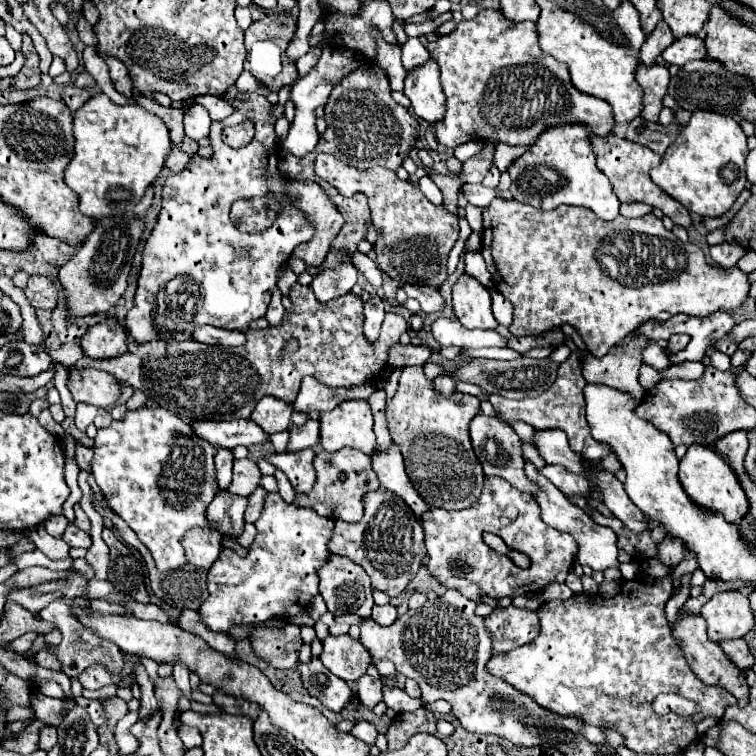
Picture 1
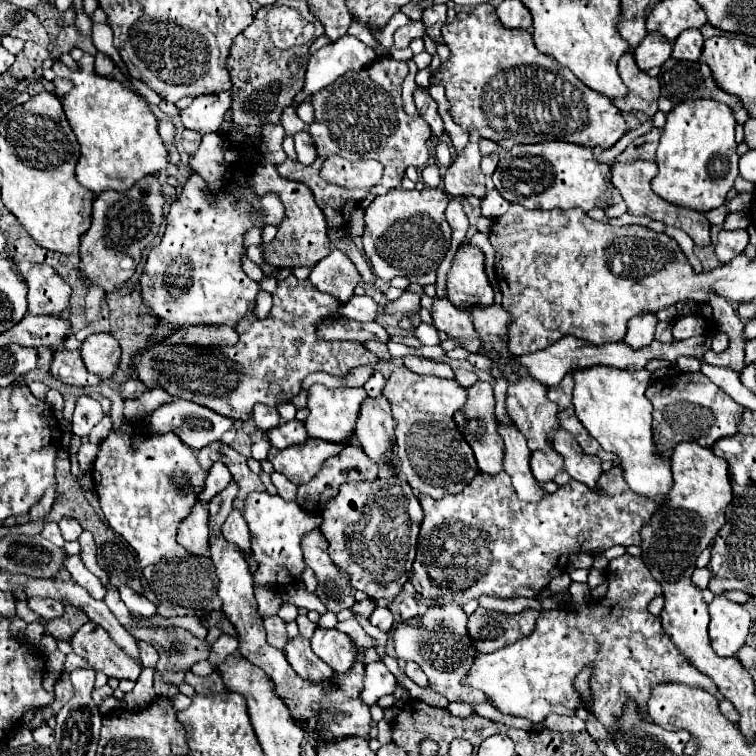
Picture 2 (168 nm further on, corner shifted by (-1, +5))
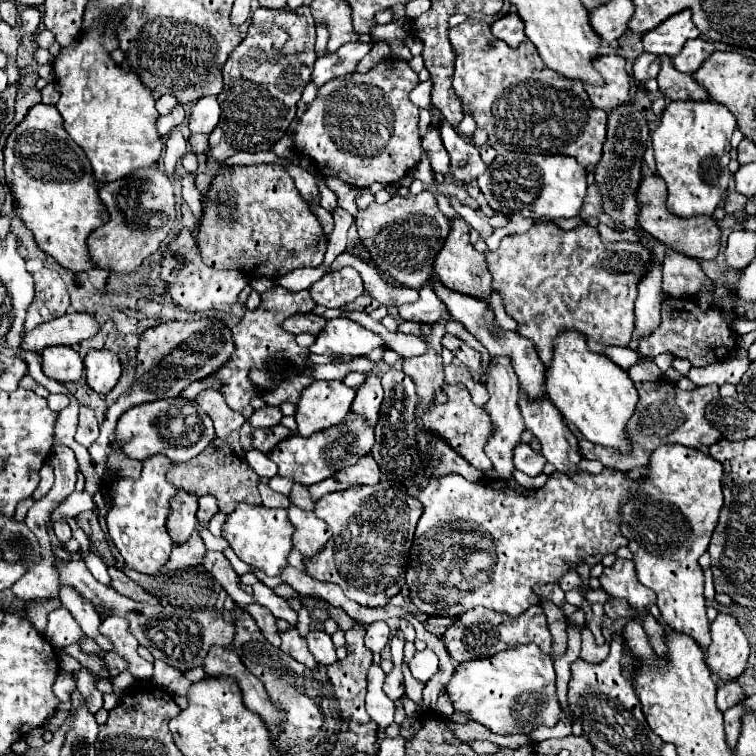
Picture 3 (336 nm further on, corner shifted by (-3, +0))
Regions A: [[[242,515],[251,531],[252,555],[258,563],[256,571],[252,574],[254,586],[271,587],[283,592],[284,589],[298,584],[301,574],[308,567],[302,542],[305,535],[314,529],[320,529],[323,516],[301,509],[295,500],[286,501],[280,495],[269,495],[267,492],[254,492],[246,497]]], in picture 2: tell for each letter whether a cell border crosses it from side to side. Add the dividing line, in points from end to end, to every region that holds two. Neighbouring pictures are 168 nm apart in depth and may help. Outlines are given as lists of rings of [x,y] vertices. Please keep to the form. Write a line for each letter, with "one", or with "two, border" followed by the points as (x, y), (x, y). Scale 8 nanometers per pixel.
A: one

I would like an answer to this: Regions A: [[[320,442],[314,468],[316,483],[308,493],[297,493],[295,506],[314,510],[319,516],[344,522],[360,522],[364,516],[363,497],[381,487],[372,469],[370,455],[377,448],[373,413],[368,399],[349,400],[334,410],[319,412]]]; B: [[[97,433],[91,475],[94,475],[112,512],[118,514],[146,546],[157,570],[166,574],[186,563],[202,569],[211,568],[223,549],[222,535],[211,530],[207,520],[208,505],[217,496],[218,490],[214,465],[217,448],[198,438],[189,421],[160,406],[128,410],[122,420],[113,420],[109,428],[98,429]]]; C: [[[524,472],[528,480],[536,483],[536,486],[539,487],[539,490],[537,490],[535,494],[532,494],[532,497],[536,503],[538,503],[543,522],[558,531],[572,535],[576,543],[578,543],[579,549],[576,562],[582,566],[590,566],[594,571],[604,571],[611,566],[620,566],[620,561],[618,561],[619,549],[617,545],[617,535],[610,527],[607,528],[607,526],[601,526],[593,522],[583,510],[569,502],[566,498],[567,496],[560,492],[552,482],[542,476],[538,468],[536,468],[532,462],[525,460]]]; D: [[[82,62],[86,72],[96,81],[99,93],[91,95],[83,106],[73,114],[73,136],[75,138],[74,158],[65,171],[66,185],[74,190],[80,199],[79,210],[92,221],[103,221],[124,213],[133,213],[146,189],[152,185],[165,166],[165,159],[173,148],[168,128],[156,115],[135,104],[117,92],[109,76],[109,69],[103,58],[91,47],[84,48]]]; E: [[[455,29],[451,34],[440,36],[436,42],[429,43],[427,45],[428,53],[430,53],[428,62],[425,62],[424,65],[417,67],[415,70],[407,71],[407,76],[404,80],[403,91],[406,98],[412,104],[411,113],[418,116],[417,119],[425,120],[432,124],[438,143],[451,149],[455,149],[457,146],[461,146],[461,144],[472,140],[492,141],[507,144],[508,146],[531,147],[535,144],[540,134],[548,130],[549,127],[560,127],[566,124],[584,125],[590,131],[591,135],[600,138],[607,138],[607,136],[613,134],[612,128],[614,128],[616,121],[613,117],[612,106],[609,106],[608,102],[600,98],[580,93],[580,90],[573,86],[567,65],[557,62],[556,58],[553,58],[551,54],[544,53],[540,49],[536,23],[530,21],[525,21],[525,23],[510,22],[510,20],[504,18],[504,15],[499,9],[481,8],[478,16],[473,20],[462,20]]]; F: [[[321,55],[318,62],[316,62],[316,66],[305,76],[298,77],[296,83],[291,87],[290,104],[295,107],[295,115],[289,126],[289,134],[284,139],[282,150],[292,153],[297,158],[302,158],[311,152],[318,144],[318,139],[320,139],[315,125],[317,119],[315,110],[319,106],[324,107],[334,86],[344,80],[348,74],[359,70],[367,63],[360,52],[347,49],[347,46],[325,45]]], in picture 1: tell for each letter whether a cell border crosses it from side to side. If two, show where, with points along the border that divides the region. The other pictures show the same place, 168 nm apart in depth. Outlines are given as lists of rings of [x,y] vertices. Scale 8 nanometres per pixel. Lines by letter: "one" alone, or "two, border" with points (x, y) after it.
A: two, border (319, 448), (335, 451), (347, 446), (359, 449), (369, 455)
B: two, border (209, 528), (192, 528), (180, 540), (187, 562)
C: one
D: two, border (99, 93), (105, 93), (114, 102), (119, 104), (134, 103)
E: two, border (430, 57), (437, 63), (439, 83), (445, 97), (443, 117), (432, 125)
F: one

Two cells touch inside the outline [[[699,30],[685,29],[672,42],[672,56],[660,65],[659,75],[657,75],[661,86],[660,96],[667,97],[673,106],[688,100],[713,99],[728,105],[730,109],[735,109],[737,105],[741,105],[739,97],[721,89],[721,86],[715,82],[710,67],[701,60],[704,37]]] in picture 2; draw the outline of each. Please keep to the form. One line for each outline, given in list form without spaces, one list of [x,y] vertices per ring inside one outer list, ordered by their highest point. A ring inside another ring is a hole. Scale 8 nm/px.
[[[685,29],[672,42],[672,56],[680,61],[698,61],[702,58],[704,37],[700,29]]]
[[[673,56],[660,65],[660,96],[667,97],[673,106],[688,100],[713,99],[735,109],[741,105],[739,97],[727,93],[717,85],[710,67],[701,59],[680,61]]]

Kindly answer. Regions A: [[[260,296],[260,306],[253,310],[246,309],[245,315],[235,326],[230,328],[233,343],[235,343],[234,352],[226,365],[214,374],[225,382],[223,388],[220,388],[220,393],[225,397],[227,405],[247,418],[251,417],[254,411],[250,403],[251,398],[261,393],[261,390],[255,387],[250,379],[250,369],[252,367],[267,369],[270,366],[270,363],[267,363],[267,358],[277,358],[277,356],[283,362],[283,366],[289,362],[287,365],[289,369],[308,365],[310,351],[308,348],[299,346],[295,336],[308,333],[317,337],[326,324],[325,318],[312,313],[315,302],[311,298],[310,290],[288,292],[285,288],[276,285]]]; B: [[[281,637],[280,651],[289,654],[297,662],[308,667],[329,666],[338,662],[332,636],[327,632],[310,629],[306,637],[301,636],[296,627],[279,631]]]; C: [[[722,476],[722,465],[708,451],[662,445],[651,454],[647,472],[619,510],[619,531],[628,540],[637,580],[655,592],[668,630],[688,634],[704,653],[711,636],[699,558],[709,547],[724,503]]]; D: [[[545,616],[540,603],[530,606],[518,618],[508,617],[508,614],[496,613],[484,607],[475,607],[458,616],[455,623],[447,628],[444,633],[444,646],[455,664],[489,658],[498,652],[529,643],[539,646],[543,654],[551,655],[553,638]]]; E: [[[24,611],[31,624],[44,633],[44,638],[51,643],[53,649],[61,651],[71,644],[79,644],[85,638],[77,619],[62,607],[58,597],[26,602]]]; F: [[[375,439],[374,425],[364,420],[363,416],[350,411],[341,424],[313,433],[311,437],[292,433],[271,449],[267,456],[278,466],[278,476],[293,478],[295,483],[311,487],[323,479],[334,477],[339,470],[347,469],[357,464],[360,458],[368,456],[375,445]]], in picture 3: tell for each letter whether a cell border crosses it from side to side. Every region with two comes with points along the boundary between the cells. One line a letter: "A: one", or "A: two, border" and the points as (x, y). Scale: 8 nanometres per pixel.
A: two, border (311, 312), (295, 313), (282, 323), (281, 325), (287, 331), (295, 335)
B: two, border (306, 637), (308, 650), (318, 664)
C: one
D: one
E: two, border (61, 607), (54, 609), (47, 616), (44, 632)
F: one

